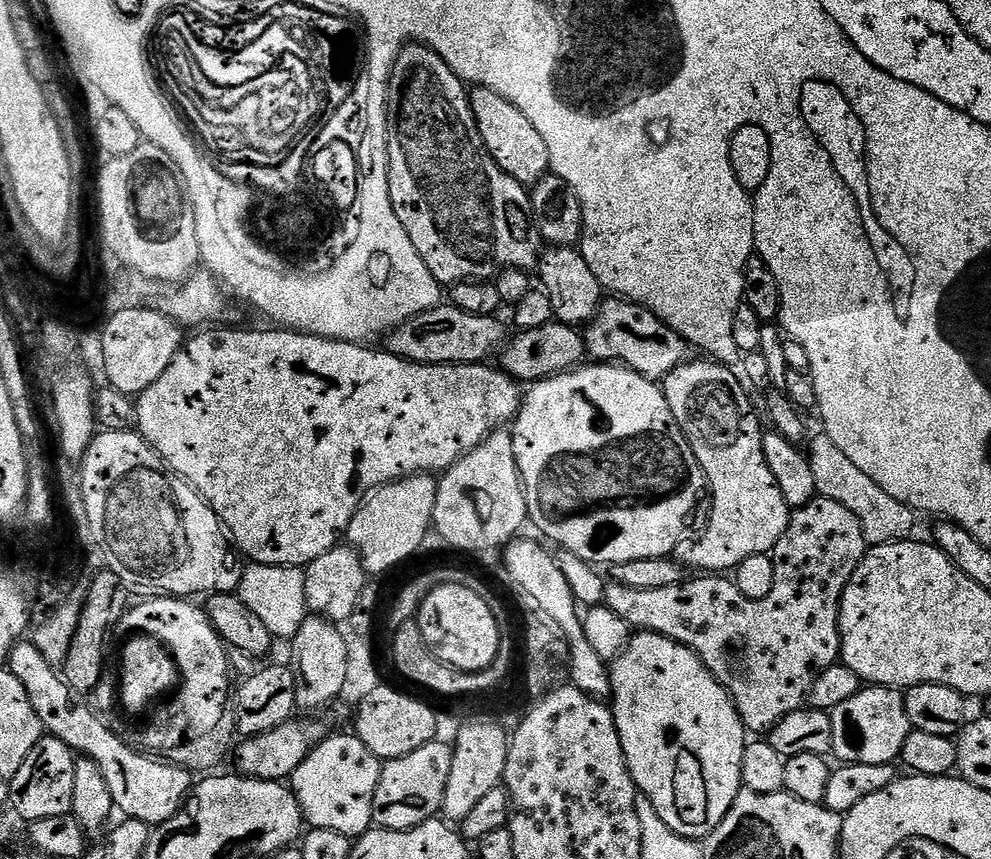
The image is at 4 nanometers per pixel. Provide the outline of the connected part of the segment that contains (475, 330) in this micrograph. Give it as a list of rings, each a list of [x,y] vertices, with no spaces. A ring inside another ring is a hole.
[[[437,306],[387,333],[387,351],[419,364],[483,364],[506,343],[504,324],[496,316],[475,316],[455,306]]]

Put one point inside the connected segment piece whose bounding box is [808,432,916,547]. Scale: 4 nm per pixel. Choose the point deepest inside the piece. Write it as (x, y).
(883, 519)

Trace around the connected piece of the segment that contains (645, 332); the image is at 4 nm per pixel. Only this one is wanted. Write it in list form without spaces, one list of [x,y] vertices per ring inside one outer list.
[[[623,298],[605,299],[582,335],[584,351],[593,361],[618,364],[657,382],[663,381],[690,356],[689,345],[673,328],[663,324],[649,308]]]

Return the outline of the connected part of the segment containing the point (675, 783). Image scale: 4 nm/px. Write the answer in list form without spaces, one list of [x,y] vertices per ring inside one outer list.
[[[637,631],[629,639],[623,654],[617,660],[611,661],[610,675],[612,678],[610,697],[612,717],[618,726],[618,738],[622,742],[626,766],[630,770],[632,781],[636,783],[637,793],[650,798],[650,806],[658,810],[658,818],[662,818],[662,822],[666,822],[666,826],[670,826],[670,830],[674,830],[679,836],[685,836],[686,839],[694,841],[709,836],[722,822],[722,818],[726,818],[730,806],[734,806],[734,798],[738,798],[738,794],[742,791],[742,754],[746,743],[746,729],[736,709],[736,703],[732,701],[728,691],[713,678],[710,670],[706,670],[706,666],[696,657],[692,649],[657,632]]]

